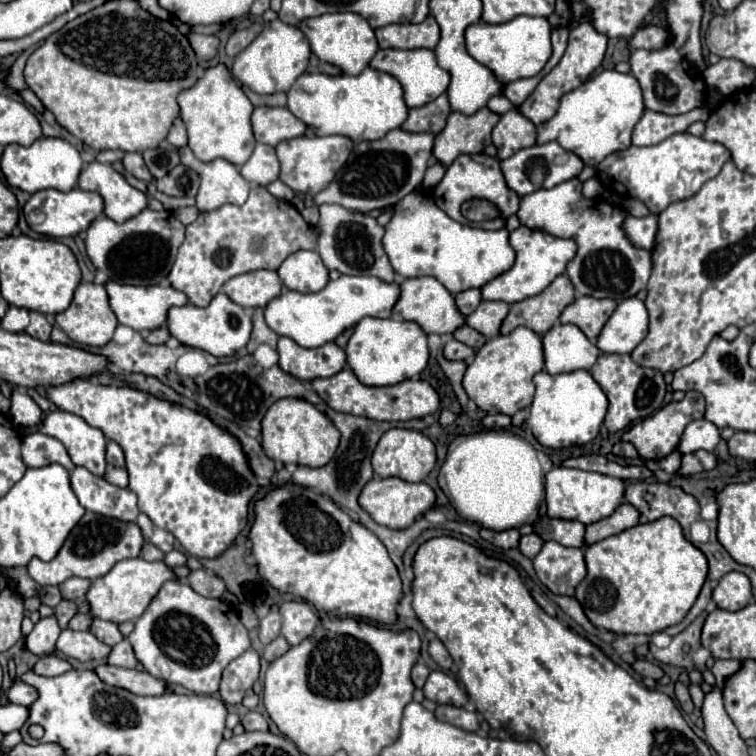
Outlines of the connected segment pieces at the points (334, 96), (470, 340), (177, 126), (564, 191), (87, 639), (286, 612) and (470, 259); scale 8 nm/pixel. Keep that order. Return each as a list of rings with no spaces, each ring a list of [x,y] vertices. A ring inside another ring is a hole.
[[[371,67],[357,77],[303,73],[287,95],[289,111],[315,135],[345,135],[353,141],[375,141],[387,131],[401,127],[409,113],[399,81],[389,73],[381,73]]]
[[[469,325],[459,327],[459,329],[453,333],[453,337],[455,337],[457,341],[461,341],[461,343],[465,343],[465,345],[473,347],[475,351],[477,351],[477,349],[481,349],[481,347],[487,343],[487,337],[483,337],[479,331],[471,329]]]
[[[177,119],[175,123],[173,123],[173,127],[171,127],[171,131],[169,131],[169,135],[167,135],[167,141],[173,145],[173,147],[183,147],[183,145],[187,145],[187,129],[185,129],[185,123],[181,121],[181,119]]]
[[[569,179],[553,189],[539,189],[525,195],[521,199],[517,217],[525,227],[541,229],[553,237],[573,239],[577,243],[579,251],[567,265],[567,275],[575,285],[577,295],[589,295],[597,299],[609,297],[621,303],[647,287],[651,275],[651,253],[633,247],[625,237],[621,223],[627,217],[627,211],[599,197],[583,197],[579,191],[579,179]]]
[[[63,629],[57,639],[57,651],[65,653],[67,657],[75,657],[79,661],[103,661],[111,647],[101,643],[93,633],[89,631],[73,631]]]
[[[285,601],[281,605],[281,617],[283,617],[281,635],[291,645],[297,645],[303,639],[311,637],[317,625],[317,615],[313,607],[305,601]]]
[[[409,193],[395,205],[395,215],[385,227],[383,247],[397,275],[403,279],[423,275],[435,277],[453,295],[473,287],[483,287],[515,263],[515,251],[509,245],[509,231],[505,227],[485,231],[457,223],[447,217],[431,197],[421,193]]]

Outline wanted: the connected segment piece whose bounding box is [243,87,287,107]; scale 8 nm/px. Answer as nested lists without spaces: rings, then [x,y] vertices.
[[[243,87],[245,95],[255,107],[285,107],[287,105],[287,95],[285,93],[273,93],[273,95],[257,95],[251,89]]]

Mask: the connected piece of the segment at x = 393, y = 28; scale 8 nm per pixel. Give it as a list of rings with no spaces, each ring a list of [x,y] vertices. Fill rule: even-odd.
[[[433,15],[423,23],[407,25],[387,25],[375,31],[381,49],[435,49],[439,43],[439,25]]]

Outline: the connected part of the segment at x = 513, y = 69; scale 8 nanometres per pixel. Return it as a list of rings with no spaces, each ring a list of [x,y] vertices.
[[[519,15],[501,25],[481,21],[467,29],[465,39],[469,55],[489,67],[503,85],[523,77],[535,77],[551,57],[551,25],[547,17]]]

